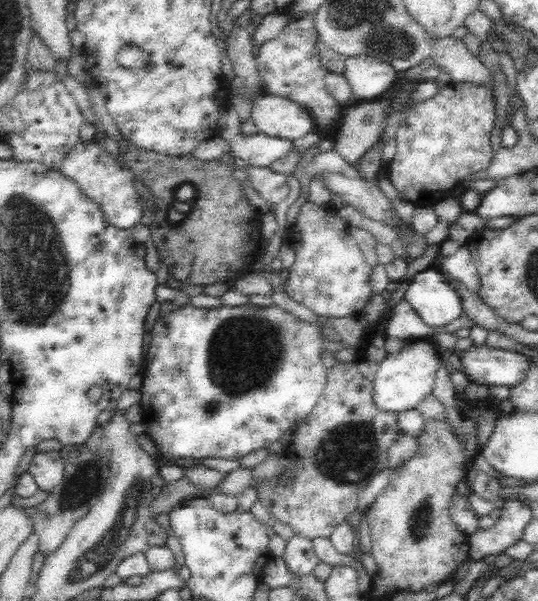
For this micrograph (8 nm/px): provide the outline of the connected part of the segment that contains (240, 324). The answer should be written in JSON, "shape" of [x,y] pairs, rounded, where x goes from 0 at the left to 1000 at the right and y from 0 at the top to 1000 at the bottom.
{"shape":[[[461,504],[442,509],[414,507],[400,512],[336,509],[323,514],[314,524],[296,527],[279,556],[281,572],[271,597],[273,612],[268,614],[264,641],[258,647],[264,657],[258,674],[270,722],[277,729],[281,727],[288,747],[292,747],[281,759],[296,779],[303,774],[318,774],[322,764],[344,764],[344,760],[355,760],[355,764],[416,760],[418,764],[444,765],[468,750],[500,744],[500,737],[519,732],[530,717],[541,717],[543,710],[558,702],[558,697],[574,691],[606,639],[606,612],[595,591],[599,582],[604,582],[597,564],[600,552],[587,541],[548,531],[543,521],[513,507],[489,511]]]}

